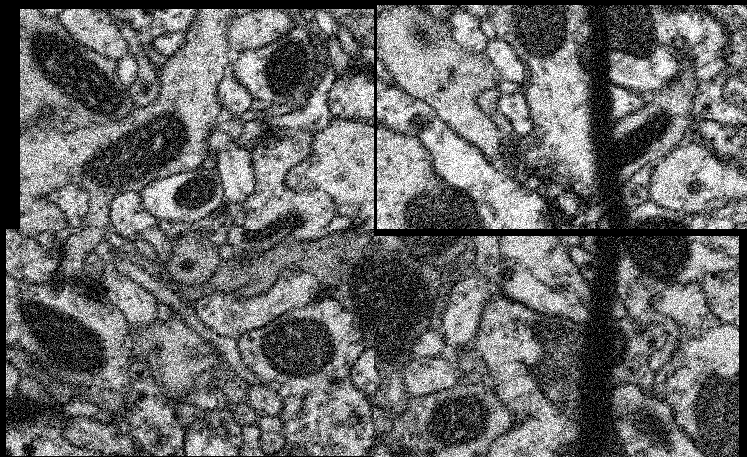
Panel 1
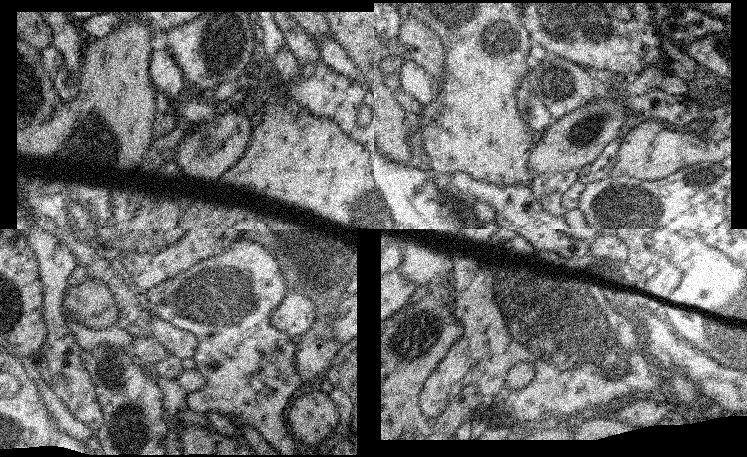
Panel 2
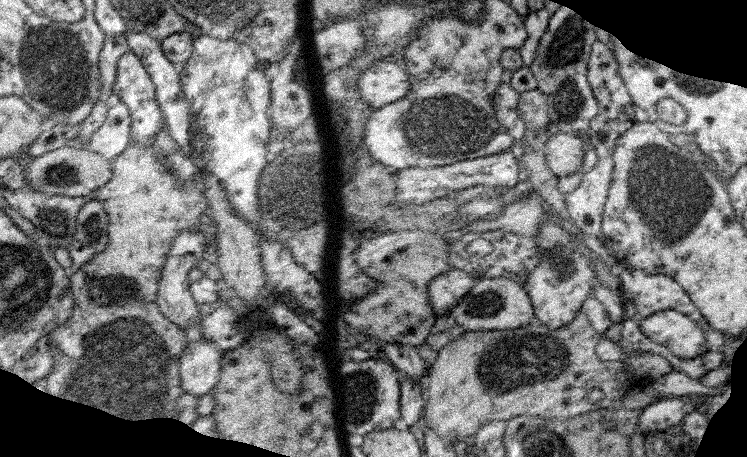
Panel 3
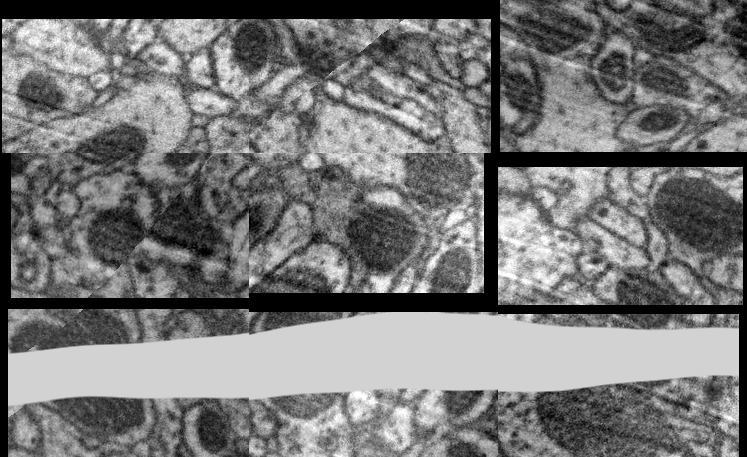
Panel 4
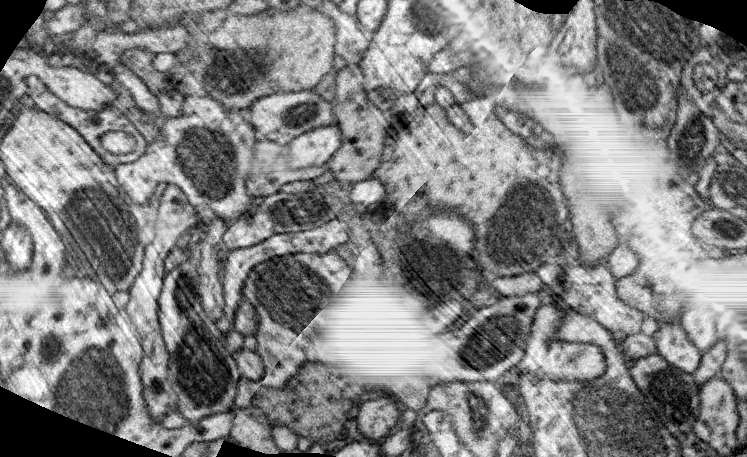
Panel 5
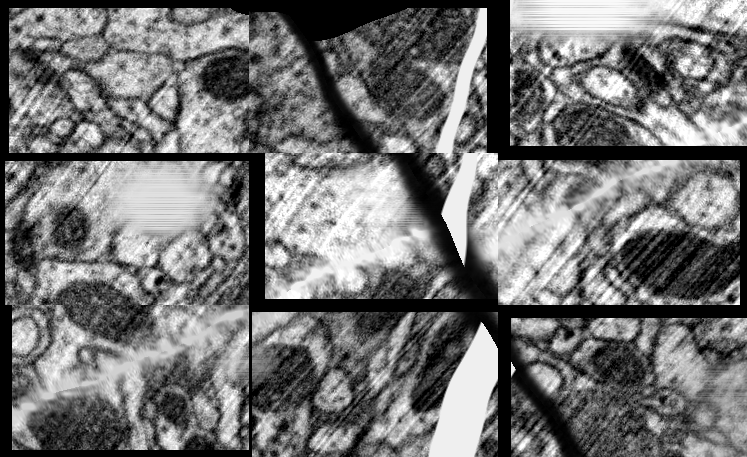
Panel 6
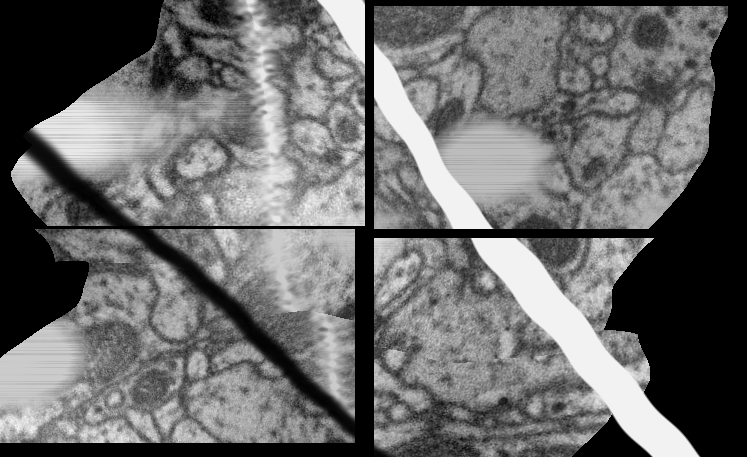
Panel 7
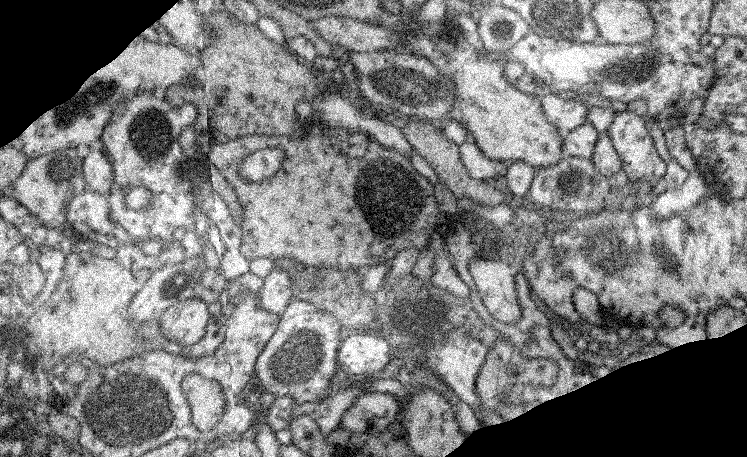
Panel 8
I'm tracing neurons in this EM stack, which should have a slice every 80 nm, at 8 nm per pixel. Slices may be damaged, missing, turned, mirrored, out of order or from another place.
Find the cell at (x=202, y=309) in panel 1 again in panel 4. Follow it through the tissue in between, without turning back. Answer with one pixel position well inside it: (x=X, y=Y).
(x=295, y=232)

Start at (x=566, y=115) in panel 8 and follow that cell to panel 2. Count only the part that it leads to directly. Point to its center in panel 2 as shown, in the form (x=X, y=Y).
(x=518, y=213)

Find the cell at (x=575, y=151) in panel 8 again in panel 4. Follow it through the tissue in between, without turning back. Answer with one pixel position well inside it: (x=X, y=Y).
(x=618, y=253)

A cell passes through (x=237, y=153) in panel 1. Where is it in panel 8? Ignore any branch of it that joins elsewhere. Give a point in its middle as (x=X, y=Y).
(x=187, y=322)

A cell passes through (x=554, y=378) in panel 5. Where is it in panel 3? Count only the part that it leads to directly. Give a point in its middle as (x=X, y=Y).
(x=228, y=96)

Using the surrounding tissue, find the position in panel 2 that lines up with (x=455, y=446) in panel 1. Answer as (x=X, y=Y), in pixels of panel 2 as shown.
(x=405, y=364)

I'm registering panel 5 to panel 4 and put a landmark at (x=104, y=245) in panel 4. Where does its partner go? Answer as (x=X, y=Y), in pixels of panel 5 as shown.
(x=192, y=156)

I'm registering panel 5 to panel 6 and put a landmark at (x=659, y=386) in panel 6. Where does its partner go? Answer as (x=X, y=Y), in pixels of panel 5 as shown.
(x=693, y=433)

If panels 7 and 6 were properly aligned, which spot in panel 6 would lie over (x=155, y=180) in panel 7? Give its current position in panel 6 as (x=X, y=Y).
(x=361, y=415)

